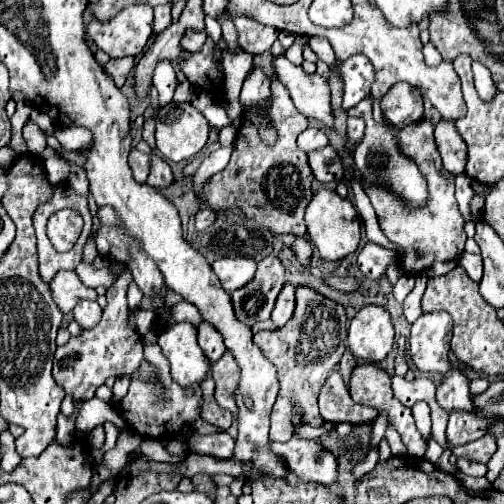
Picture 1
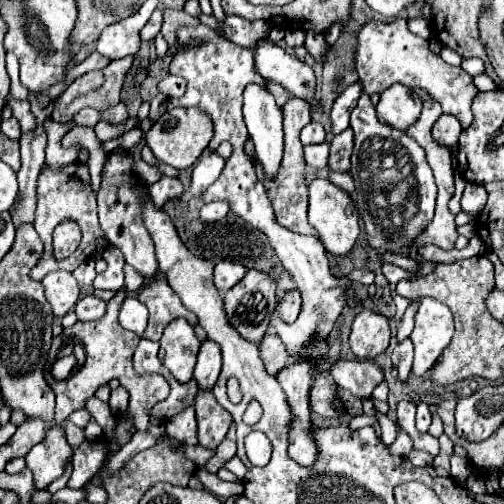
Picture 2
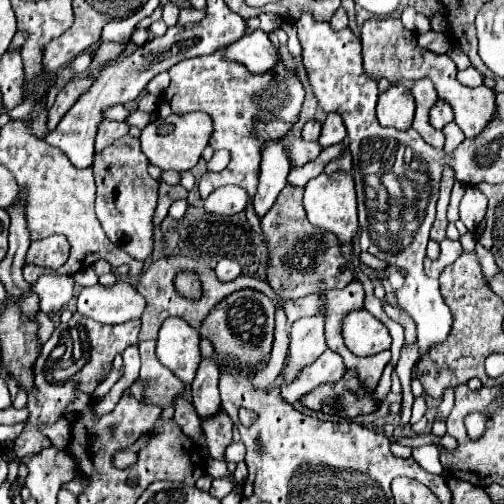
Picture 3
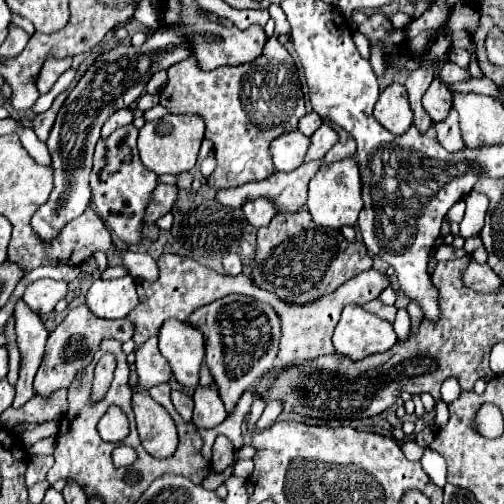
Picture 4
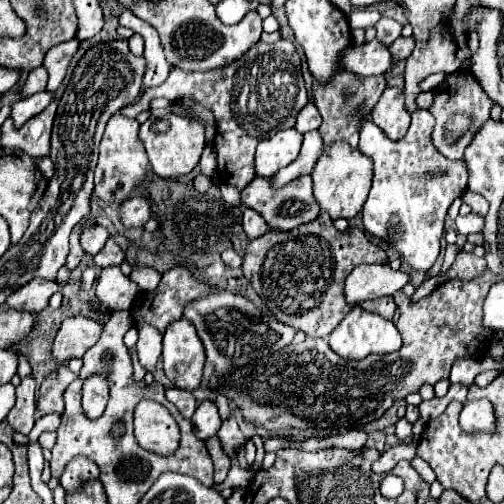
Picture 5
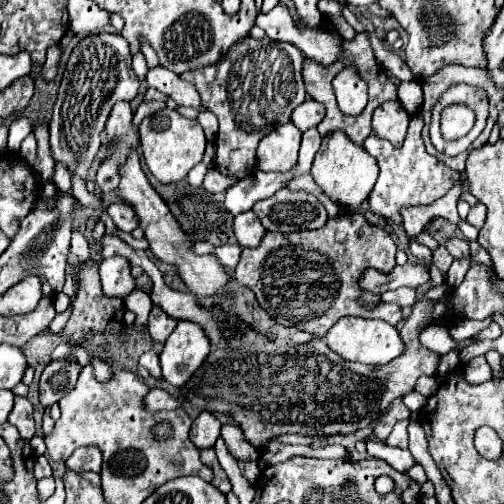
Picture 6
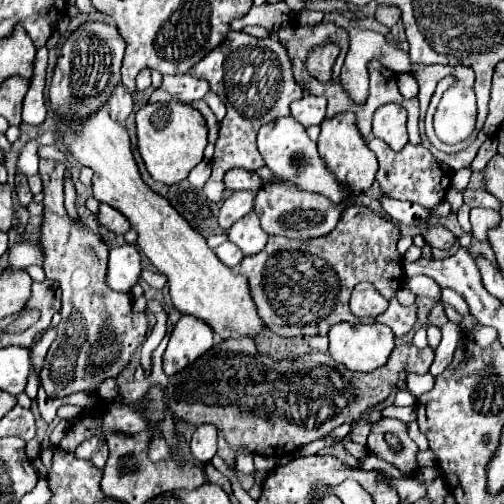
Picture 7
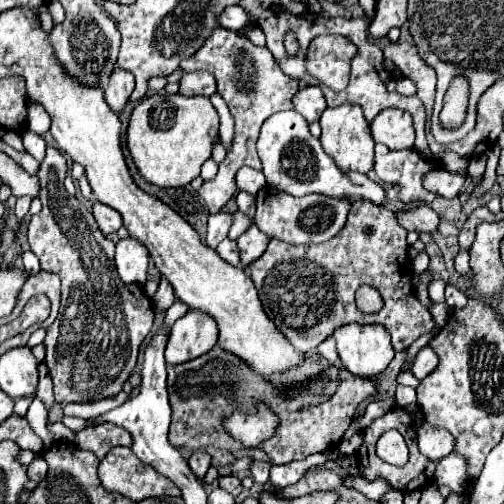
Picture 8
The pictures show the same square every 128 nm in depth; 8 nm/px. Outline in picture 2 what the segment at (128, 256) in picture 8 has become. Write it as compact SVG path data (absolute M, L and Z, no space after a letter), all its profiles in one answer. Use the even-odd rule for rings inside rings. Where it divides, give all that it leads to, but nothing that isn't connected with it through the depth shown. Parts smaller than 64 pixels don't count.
M86 294L74 306L74 312L76 312L78 320L82 320L82 322L102 318L104 316L104 310L106 310L106 302L100 300L100 298L96 298L94 294ZM128 294L121 306L118 321L124 329L142 336L148 324L148 308L136 296Z

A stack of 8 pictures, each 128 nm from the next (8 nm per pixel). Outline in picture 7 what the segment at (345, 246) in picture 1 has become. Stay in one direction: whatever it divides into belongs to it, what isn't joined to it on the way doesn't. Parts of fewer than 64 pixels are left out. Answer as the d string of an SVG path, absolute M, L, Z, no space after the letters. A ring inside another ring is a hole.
M306 94L300 100L290 104L292 108L292 116L304 126L310 128L314 124L320 124L324 120L324 112L326 112L326 100L322 96L312 96ZM344 112L340 116L324 120L320 124L320 128L322 128L322 132L320 132L320 138L318 138L318 152L320 152L320 158L324 160L326 168L336 176L336 180L342 180L342 182L350 184L354 194L366 192L374 184L378 160L376 160L374 152L368 150L366 140L362 140L362 136L356 128L356 122L354 122L354 114Z

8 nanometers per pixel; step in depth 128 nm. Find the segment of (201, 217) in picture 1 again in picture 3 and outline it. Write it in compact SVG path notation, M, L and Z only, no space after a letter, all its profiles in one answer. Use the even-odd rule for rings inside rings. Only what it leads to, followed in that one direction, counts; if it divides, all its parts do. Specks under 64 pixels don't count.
M222 186L204 200L204 210L220 216L232 216L244 210L248 194L240 186Z

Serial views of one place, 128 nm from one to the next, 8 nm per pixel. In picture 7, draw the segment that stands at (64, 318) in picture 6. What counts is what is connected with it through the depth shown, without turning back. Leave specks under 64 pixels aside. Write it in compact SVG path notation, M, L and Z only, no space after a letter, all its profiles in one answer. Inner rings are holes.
M56 328L48 329L44 333L42 339L33 346L31 358L33 363L33 369L38 375L40 374L43 368L46 354L52 342L56 338L56 335L57 335Z

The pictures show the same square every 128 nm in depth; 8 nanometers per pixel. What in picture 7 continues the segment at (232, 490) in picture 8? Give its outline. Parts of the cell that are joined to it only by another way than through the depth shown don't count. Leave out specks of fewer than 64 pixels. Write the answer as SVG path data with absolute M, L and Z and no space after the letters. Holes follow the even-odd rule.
M212 462L204 464L204 470L206 470L206 476L208 476L208 482L218 484L218 486L222 486L222 488L224 488L224 492L226 492L226 494L232 494L232 488L230 488L228 478L226 478L224 474L220 474L220 472L212 466Z

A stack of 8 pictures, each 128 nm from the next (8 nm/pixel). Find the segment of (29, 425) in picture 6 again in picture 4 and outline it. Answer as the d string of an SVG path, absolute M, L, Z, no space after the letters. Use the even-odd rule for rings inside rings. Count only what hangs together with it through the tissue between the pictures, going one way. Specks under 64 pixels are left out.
M22 298L16 300L14 318L16 318L16 336L18 336L16 340L18 340L18 348L22 354L22 362L20 362L20 378L16 382L16 398L12 406L20 408L34 396L32 380L44 356L44 344L48 338L48 330L46 330L44 320L36 316L36 312L32 312L24 304Z

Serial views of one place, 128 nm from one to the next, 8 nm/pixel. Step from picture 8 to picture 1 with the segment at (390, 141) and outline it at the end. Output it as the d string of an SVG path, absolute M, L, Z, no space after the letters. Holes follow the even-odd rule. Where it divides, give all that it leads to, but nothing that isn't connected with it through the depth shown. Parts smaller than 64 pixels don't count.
M396 82L380 102L386 122L396 128L418 122L424 112L420 92L416 92L408 82Z

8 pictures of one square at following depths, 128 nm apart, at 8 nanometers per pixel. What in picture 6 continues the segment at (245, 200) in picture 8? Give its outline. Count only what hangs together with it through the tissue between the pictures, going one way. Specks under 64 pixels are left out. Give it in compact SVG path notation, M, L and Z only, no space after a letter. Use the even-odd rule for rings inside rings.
M248 210L248 212L238 214L238 216L234 218L234 234L236 234L240 246L254 248L254 246L260 244L262 236L266 234L266 230L264 230L264 226L260 224L258 216L256 216L252 210Z

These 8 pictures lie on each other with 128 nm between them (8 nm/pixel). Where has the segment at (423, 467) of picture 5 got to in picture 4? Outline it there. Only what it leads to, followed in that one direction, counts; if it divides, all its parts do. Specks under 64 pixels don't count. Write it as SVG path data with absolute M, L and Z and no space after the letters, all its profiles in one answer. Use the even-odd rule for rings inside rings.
M408 440L406 442L402 442L400 444L400 448L402 448L402 452L404 452L404 456L410 461L420 461L424 448L419 446L415 441Z

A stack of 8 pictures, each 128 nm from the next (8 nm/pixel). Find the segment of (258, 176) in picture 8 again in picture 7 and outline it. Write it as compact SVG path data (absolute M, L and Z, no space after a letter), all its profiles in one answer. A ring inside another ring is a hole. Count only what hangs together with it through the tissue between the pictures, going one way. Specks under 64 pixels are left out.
M236 168L232 172L226 172L224 186L230 192L234 192L234 190L258 190L262 186L262 182L256 176L256 172L248 172L248 170Z

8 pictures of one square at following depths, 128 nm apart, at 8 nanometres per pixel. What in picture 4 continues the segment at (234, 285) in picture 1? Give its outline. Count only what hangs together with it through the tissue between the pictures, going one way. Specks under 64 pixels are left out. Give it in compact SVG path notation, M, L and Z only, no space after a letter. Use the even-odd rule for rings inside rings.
M226 254L222 264L224 264L224 270L226 270L228 276L238 276L242 272L242 262L236 254Z

